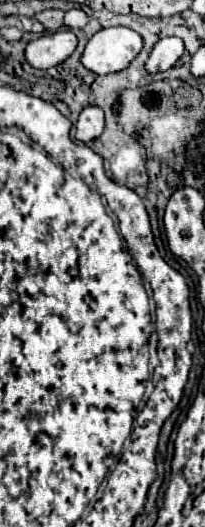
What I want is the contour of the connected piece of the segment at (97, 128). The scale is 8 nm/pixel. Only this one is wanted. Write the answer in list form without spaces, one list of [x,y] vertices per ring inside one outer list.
[[[86,107],[76,123],[76,139],[88,143],[104,131],[104,111],[100,107]]]

